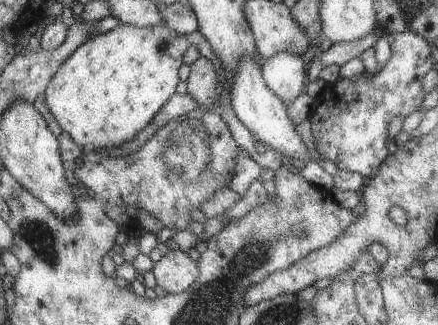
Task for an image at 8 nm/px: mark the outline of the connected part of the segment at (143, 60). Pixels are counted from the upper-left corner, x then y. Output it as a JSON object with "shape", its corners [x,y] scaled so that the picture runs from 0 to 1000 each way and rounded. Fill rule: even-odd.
{"shape":[[[368,71],[349,83],[272,74],[258,92],[208,114],[132,206],[98,286],[100,314],[142,403],[160,409],[189,455],[258,455],[306,431],[400,286],[409,255],[404,218],[418,200],[418,169],[432,145],[422,114],[445,114],[443,142],[457,169],[491,200],[502,274],[498,342],[541,449],[564,462],[596,517],[623,526],[639,517],[648,486],[642,465],[610,458],[591,471],[582,462],[578,418],[546,372],[525,317],[532,274],[523,274],[514,249],[514,218],[505,212],[482,138],[452,92],[411,105]]]}

